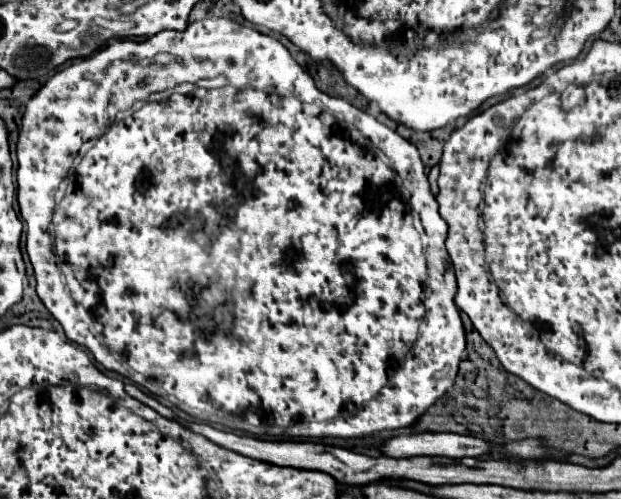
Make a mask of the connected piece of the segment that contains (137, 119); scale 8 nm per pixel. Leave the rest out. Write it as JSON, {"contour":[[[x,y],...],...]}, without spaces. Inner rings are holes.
{"contour":[[[201,19],[189,23],[185,31],[161,31],[145,41],[113,41],[105,49],[77,59],[72,65],[59,70],[29,99],[17,139],[17,161],[17,203],[27,225],[27,255],[35,271],[37,295],[43,305],[63,325],[67,339],[87,347],[107,371],[129,377],[155,397],[163,397],[169,403],[175,401],[175,405],[191,417],[223,423],[231,429],[239,427],[255,435],[267,433],[283,437],[353,439],[413,425],[425,413],[425,409],[429,409],[453,385],[465,350],[465,330],[459,309],[453,301],[457,283],[449,255],[445,251],[447,223],[441,219],[439,205],[431,195],[417,147],[395,131],[377,123],[375,117],[355,109],[343,99],[333,99],[321,93],[313,79],[297,65],[297,61],[275,37],[263,35],[254,27],[239,25],[232,19]],[[182,83],[192,83],[206,88],[206,91],[195,91],[193,95],[173,95],[167,101],[147,103],[151,93],[174,89]],[[323,99],[327,99],[327,109],[321,105]],[[89,143],[93,147],[83,149]],[[79,155],[81,159],[77,169],[69,173]],[[393,171],[399,175],[401,183],[405,183],[405,189],[411,195],[405,205],[395,185]],[[65,177],[67,189],[71,187],[71,179],[75,179],[75,187],[65,193],[57,209],[55,193]],[[375,191],[381,195],[379,203],[373,203]],[[49,223],[53,223],[55,231],[54,247],[49,235]],[[115,321],[131,323],[127,325],[125,333],[115,335]]]}

